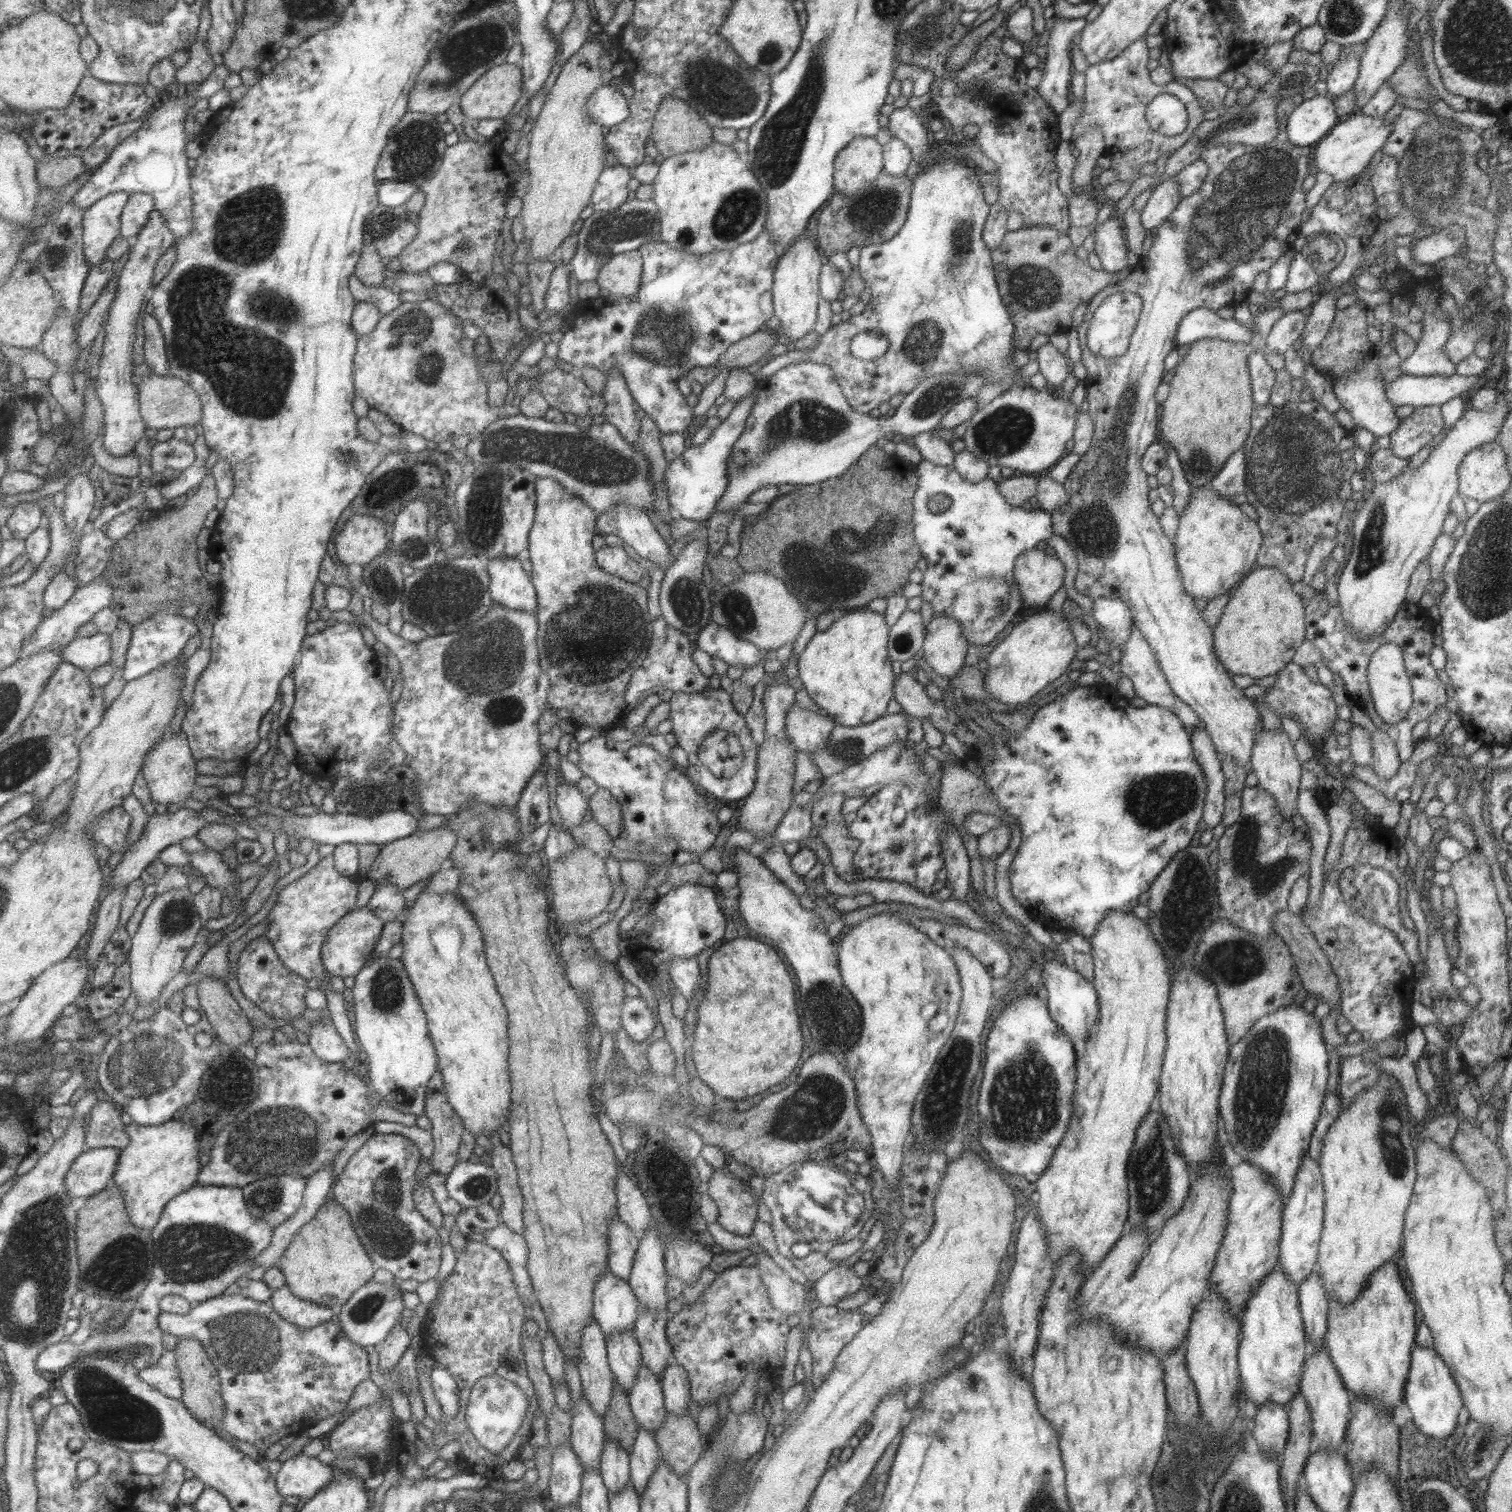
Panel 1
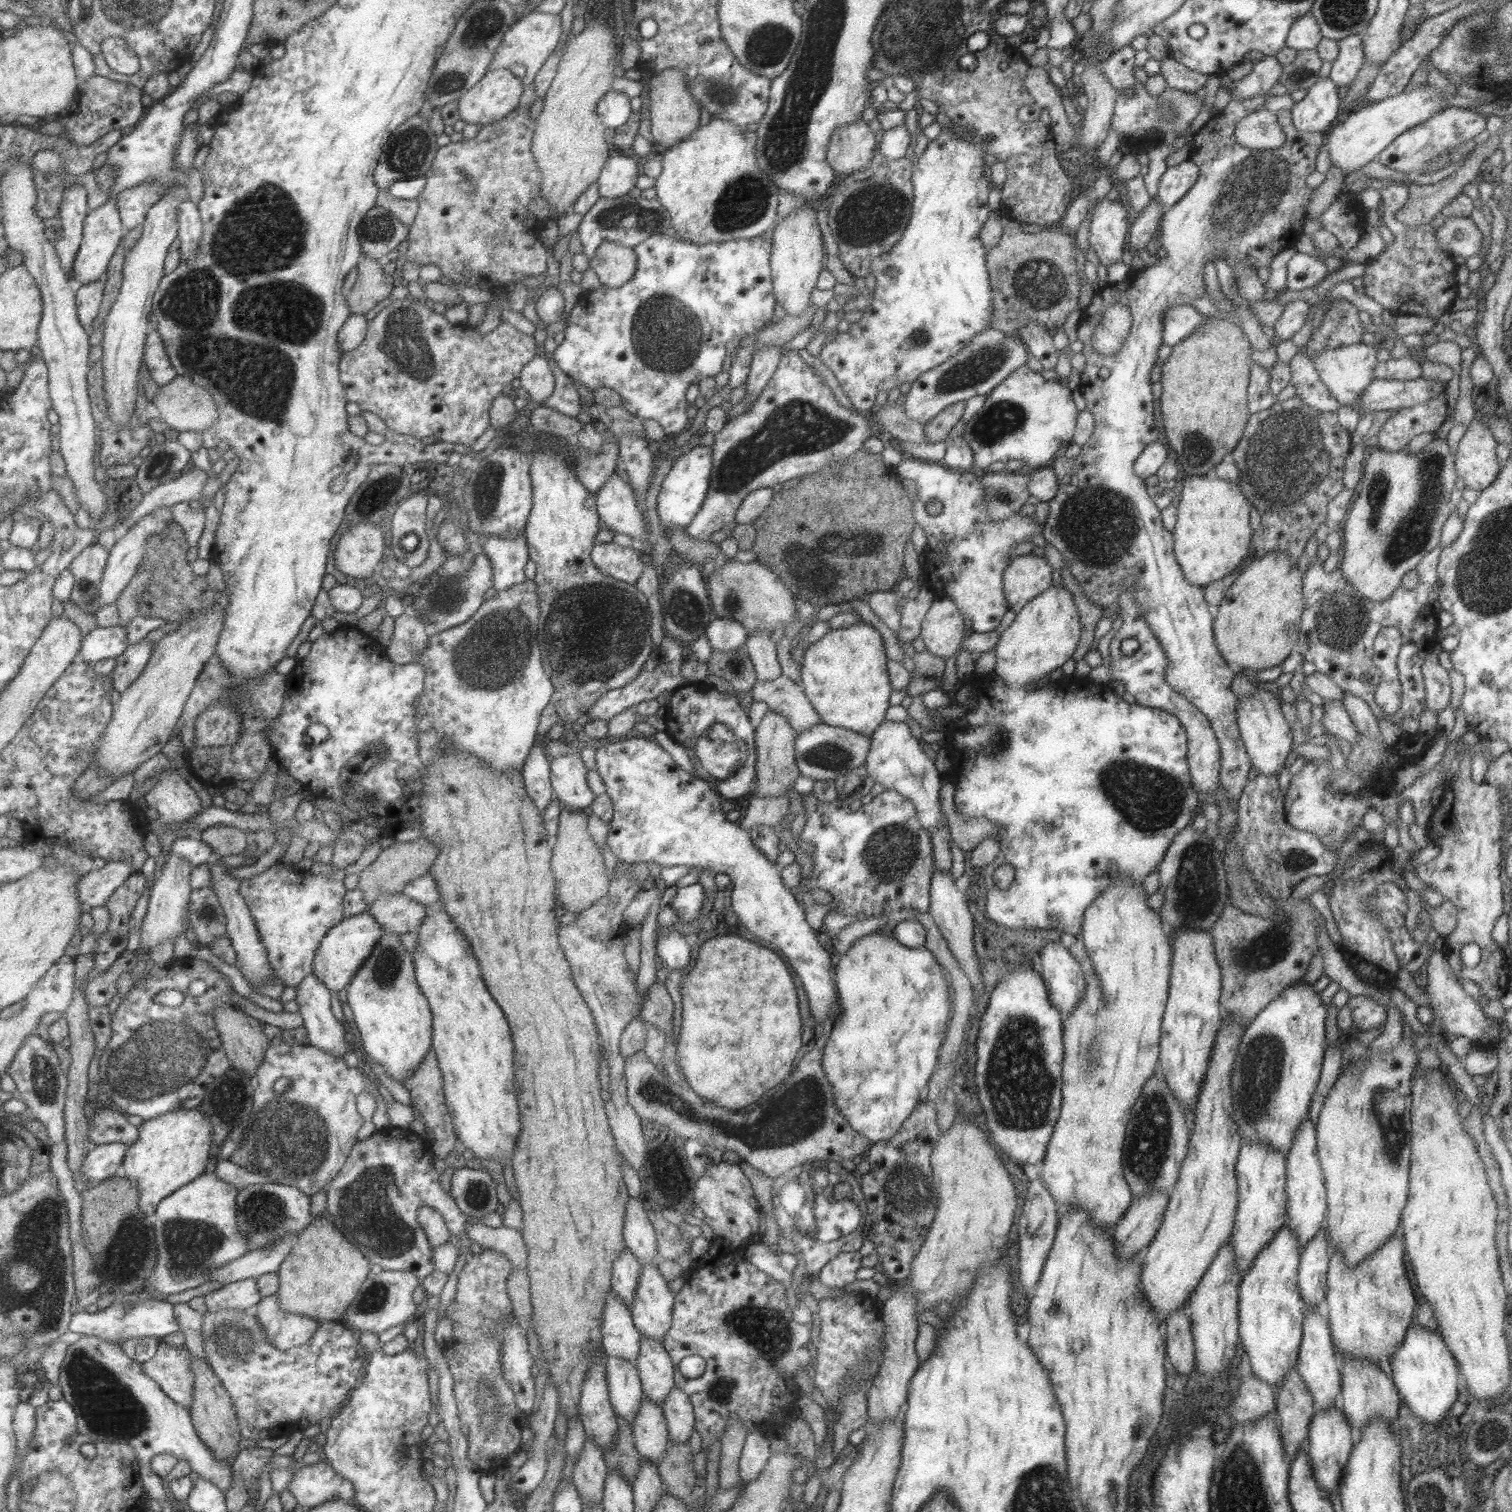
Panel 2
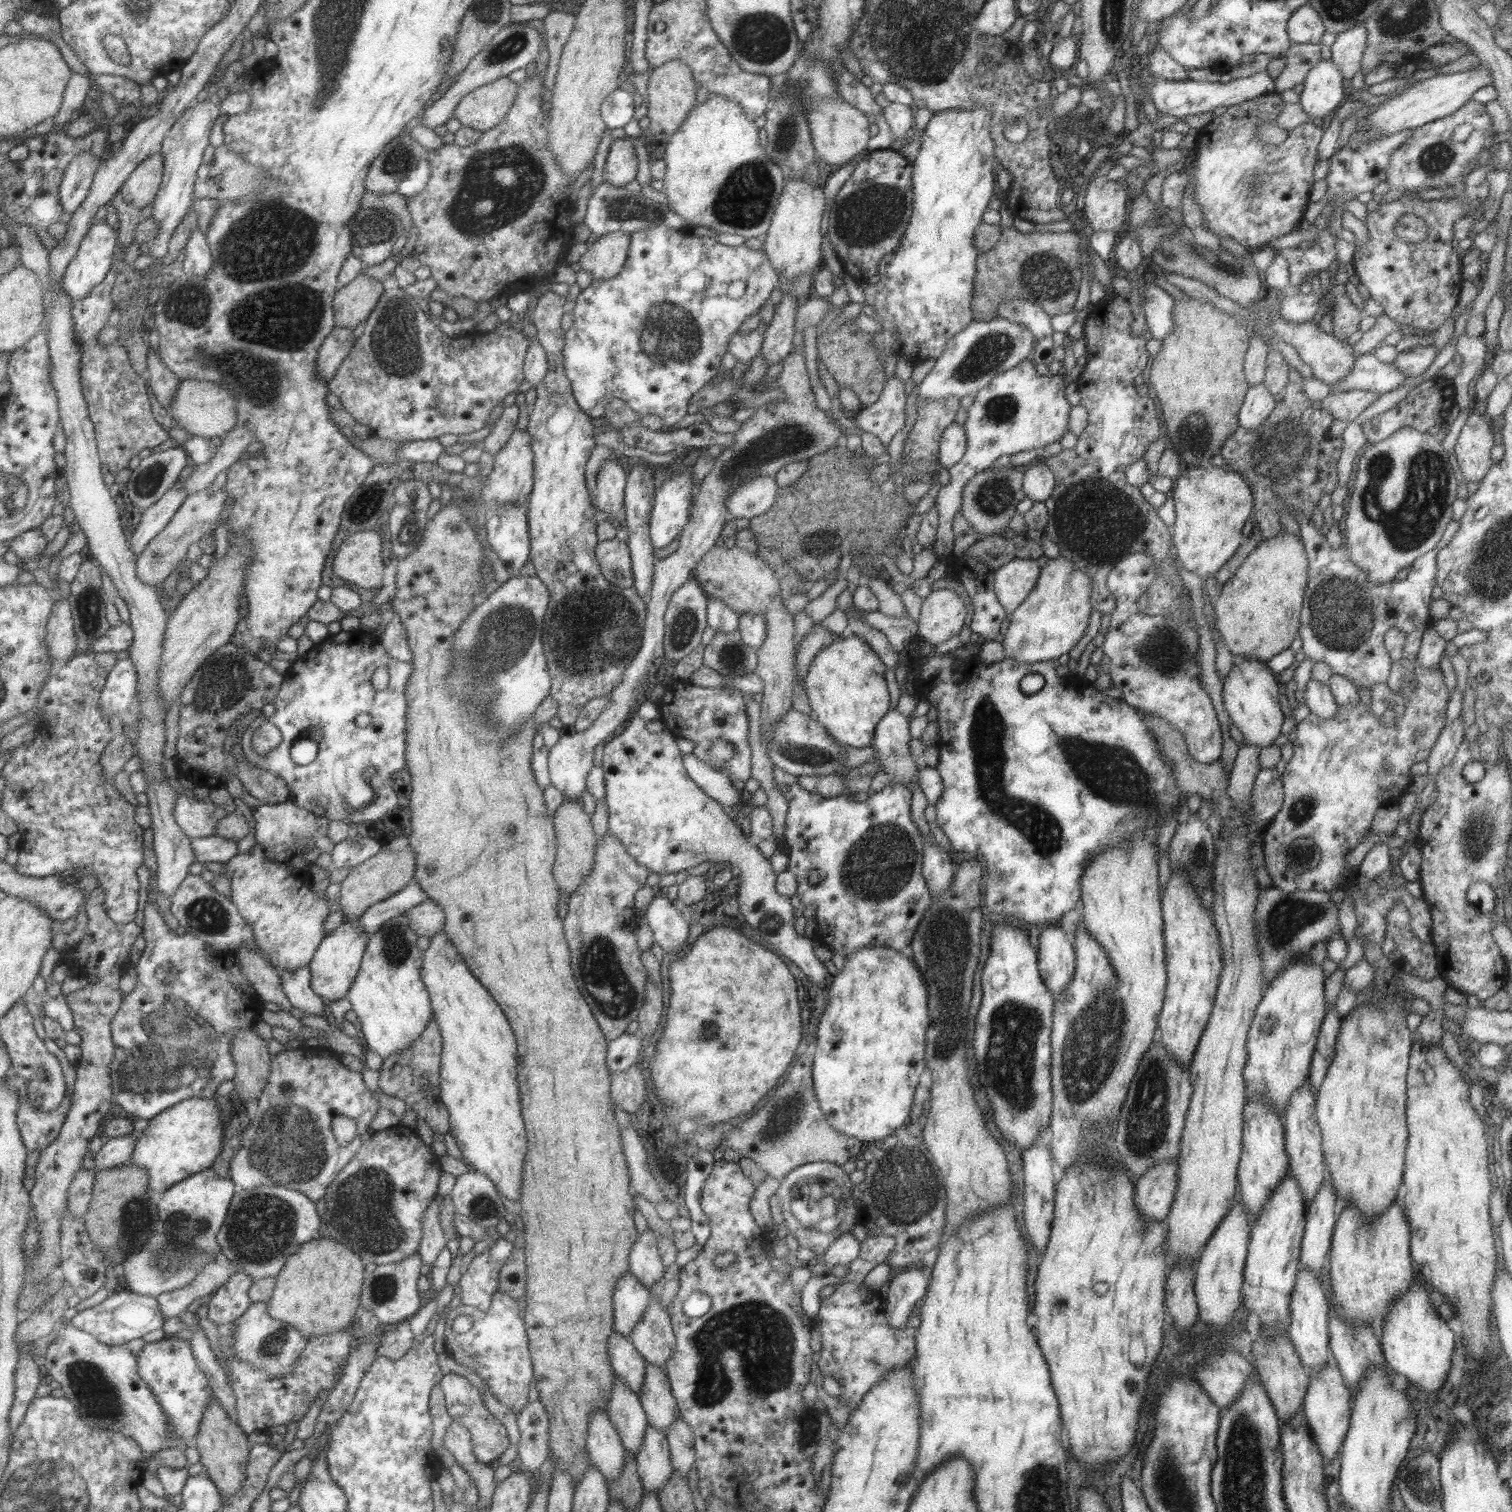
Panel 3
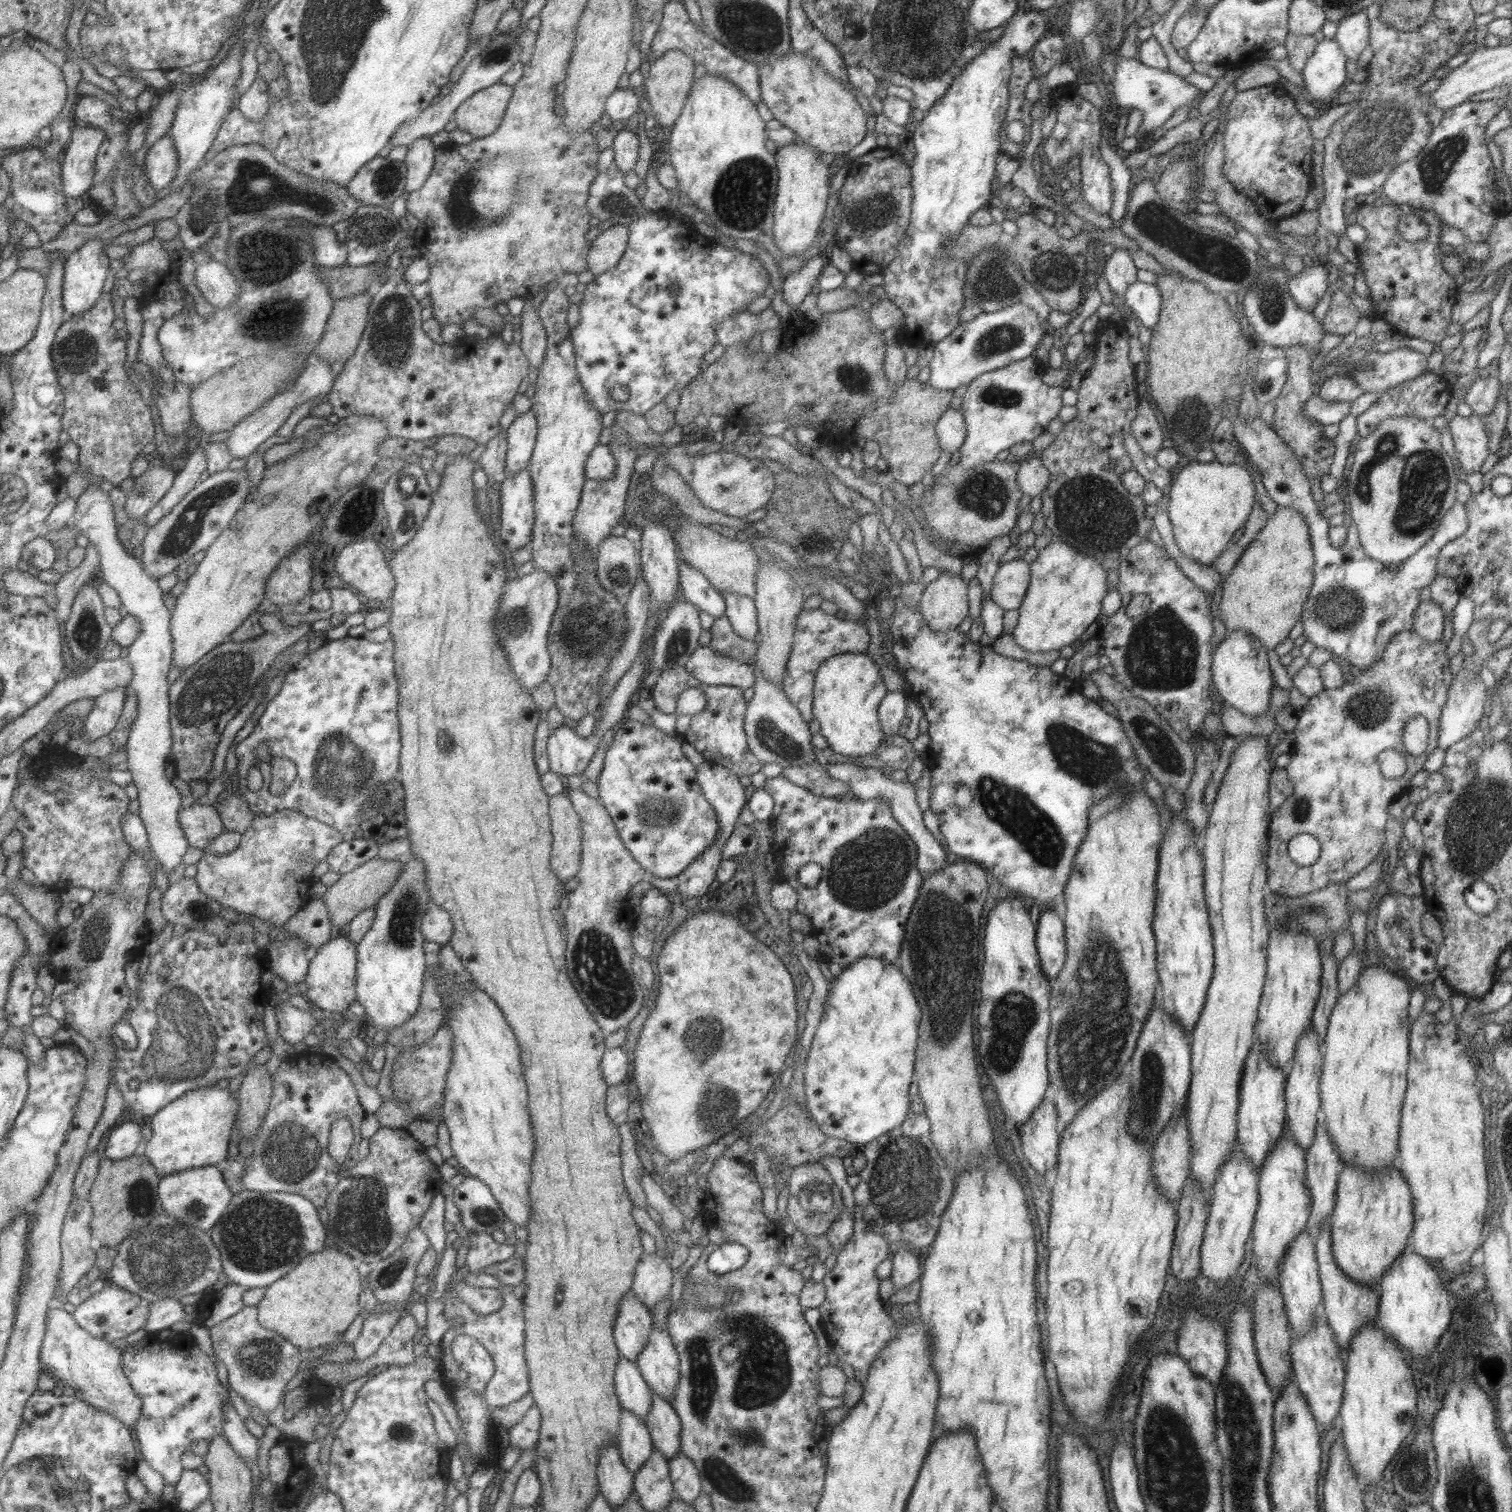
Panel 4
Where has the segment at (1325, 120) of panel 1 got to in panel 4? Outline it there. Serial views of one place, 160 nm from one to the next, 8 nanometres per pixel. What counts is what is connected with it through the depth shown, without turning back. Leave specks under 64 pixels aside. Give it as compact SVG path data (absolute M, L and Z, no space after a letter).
M1334 38L1316 42L1311 56L1307 58L1300 72L1304 95L1315 106L1330 102L1334 104L1336 93L1343 89L1346 56L1341 52L1339 43Z

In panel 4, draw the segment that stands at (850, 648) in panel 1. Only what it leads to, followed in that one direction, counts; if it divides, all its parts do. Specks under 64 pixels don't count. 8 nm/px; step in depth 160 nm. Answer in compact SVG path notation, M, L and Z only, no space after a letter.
M841 653L819 666L813 677L812 719L819 724L827 750L841 756L873 753L884 737L877 708L886 692L878 666L866 654Z

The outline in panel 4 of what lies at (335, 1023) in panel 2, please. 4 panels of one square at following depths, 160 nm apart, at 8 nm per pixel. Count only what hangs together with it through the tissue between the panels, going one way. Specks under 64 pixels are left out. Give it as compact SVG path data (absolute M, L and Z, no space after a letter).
M289 937L282 943L271 942L266 951L279 977L290 985L304 980L309 954L304 950L300 939Z

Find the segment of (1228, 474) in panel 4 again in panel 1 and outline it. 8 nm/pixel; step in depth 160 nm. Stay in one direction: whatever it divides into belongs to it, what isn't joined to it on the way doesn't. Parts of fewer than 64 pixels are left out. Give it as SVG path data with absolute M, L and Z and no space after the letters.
M1208 484L1191 486L1187 504L1178 514L1178 527L1172 539L1174 559L1183 588L1193 598L1210 598L1231 591L1255 568L1261 544L1261 531L1236 504L1215 492Z

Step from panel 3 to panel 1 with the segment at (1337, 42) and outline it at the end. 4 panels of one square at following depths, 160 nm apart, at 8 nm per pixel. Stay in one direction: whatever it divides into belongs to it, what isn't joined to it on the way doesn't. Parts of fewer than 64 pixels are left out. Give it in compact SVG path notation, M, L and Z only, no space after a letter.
M1356 54L1344 56L1326 76L1326 90L1329 96L1345 95L1354 86L1358 75L1360 59Z

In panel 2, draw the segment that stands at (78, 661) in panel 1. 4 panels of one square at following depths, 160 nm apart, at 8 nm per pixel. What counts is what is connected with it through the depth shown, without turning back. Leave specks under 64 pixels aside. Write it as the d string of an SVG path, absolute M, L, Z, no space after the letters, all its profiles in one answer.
M97 626L83 640L80 656L89 664L95 664L107 658L119 658L129 646L125 627Z

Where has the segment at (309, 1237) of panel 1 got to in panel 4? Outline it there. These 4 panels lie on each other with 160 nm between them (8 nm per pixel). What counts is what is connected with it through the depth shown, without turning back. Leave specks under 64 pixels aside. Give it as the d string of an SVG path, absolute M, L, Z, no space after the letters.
M326 1246L321 1253L308 1255L288 1276L266 1287L266 1295L258 1304L260 1323L280 1332L301 1350L339 1341L355 1316L360 1314L358 1298L362 1278L356 1264L337 1247Z

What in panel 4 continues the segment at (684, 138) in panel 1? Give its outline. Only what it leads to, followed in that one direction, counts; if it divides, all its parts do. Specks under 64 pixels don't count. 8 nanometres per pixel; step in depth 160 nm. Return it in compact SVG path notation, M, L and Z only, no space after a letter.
M667 51L660 57L651 60L647 77L643 80L642 96L648 100L651 106L656 126L671 128L679 116L684 100L687 98L689 87L694 81L693 65L693 59L681 51Z

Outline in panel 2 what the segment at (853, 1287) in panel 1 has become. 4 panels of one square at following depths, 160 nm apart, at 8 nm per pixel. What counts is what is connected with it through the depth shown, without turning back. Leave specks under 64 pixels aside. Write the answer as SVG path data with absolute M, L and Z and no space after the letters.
M858 1251L838 1252L833 1260L821 1268L815 1276L827 1288L843 1288L855 1280L856 1271L861 1268Z

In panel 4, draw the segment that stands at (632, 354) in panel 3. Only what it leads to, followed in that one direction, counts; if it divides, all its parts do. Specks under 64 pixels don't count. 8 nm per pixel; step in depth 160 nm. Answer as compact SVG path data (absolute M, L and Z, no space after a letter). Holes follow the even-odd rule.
M663 211L656 213L648 213L646 216L637 218L636 222L631 222L628 225L628 240L626 249L621 255L619 262L613 269L602 272L601 274L594 275L592 282L585 285L585 290L582 293L583 298L579 302L579 315L581 316L578 324L570 328L570 339L574 346L574 363L576 371L578 372L579 382L586 390L586 399L601 413L609 412L609 410L626 410L633 414L642 415L645 411L649 410L654 404L663 401L665 395L670 391L680 390L693 380L705 368L706 361L704 354L716 343L715 327L723 319L729 316L735 316L737 312L747 310L747 306L753 300L764 296L764 288L768 283L767 272L761 266L755 255L747 255L722 247L714 238L706 238L701 234L694 236L694 230L691 225L683 225L676 221L676 216L669 214L668 216L661 216ZM662 217L662 218L661 218ZM673 285L676 290L668 290L668 286ZM613 384L624 384L629 390L628 399L625 401L617 401L609 397L609 389Z

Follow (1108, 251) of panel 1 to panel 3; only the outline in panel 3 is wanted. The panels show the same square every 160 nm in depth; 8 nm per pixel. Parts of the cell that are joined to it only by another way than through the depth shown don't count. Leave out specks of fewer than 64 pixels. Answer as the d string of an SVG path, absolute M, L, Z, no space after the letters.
M1105 176L1087 181L1084 217L1094 232L1121 231L1125 222L1125 186L1107 180Z

